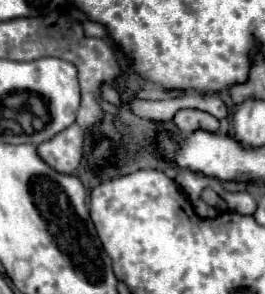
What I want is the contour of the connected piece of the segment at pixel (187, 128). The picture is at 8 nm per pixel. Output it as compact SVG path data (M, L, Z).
M180 109L174 115L174 125L184 133L190 135L198 129L216 133L218 131L218 119L206 111L198 111L198 109Z

